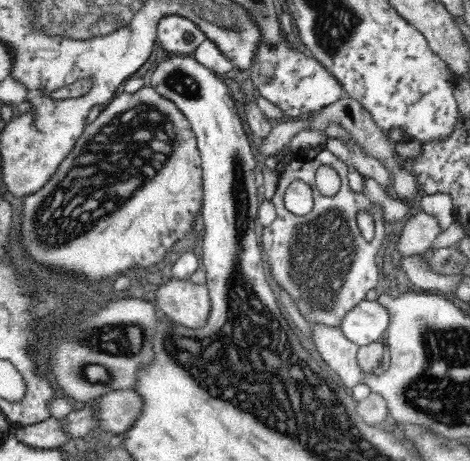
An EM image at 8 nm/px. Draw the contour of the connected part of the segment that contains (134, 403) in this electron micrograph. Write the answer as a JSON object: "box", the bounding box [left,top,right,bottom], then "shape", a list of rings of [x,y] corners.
{"box":[95,389,144,435],"shape":[[[134,389],[107,392],[95,404],[99,408],[99,428],[117,435],[124,434],[139,419],[144,408],[142,395]]]}

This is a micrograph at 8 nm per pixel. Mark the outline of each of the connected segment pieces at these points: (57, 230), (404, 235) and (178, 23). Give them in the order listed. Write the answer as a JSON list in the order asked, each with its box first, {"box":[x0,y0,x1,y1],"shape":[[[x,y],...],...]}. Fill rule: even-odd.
[{"box":[18,86,204,282],"shape":[[[144,86],[132,94],[121,93],[102,107],[96,120],[87,124],[72,152],[59,165],[58,171],[49,179],[46,186],[42,190],[38,190],[36,194],[23,198],[23,209],[20,215],[22,224],[20,224],[20,236],[18,238],[20,254],[23,258],[30,259],[30,263],[35,260],[41,266],[54,272],[58,272],[58,269],[54,268],[61,268],[59,272],[67,270],[69,274],[77,272],[76,276],[83,276],[92,282],[100,282],[104,276],[112,276],[116,272],[122,272],[122,270],[128,270],[132,267],[136,268],[136,266],[158,269],[160,262],[166,258],[166,254],[172,252],[172,246],[178,244],[180,239],[183,241],[186,235],[193,232],[192,223],[198,218],[204,200],[202,176],[201,154],[197,147],[197,138],[182,111],[171,100],[158,94],[156,89],[151,86]]]},{"box":[397,211,442,257],"shape":[[[424,211],[410,216],[404,222],[403,228],[397,250],[406,257],[420,254],[430,248],[436,237],[442,232],[438,218]]]},{"box":[157,15,207,53],"shape":[[[184,15],[162,16],[157,26],[157,40],[167,52],[193,53],[207,36],[202,29]]]}]

